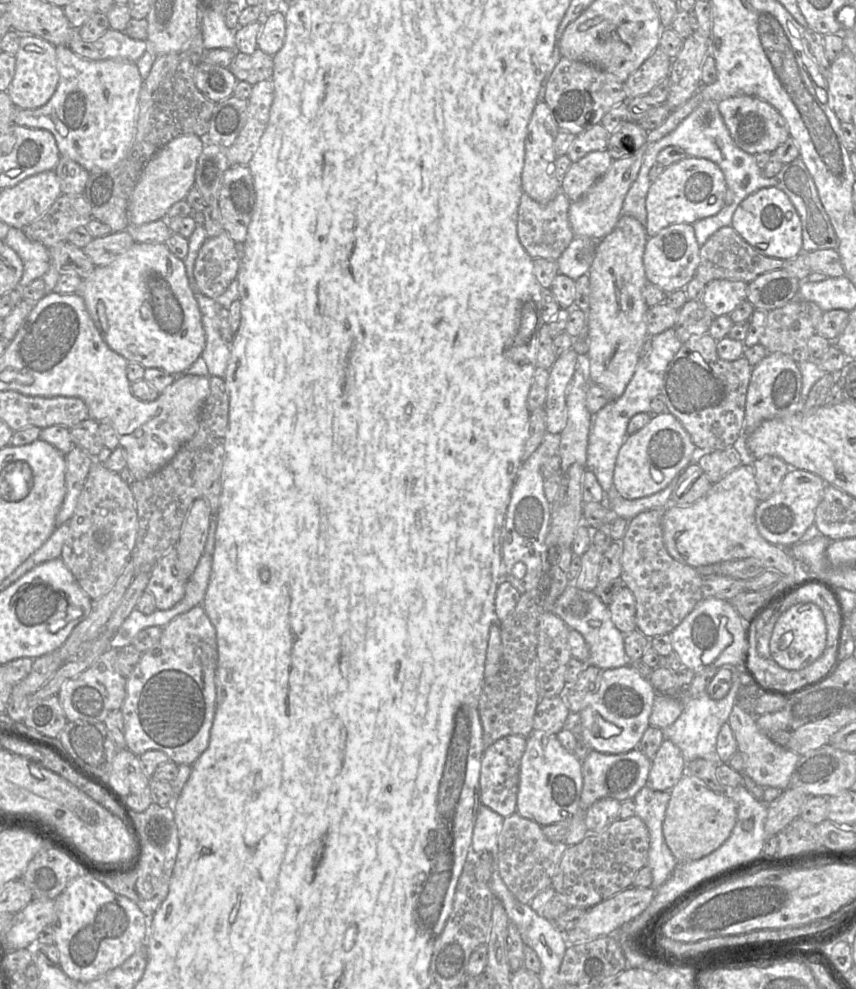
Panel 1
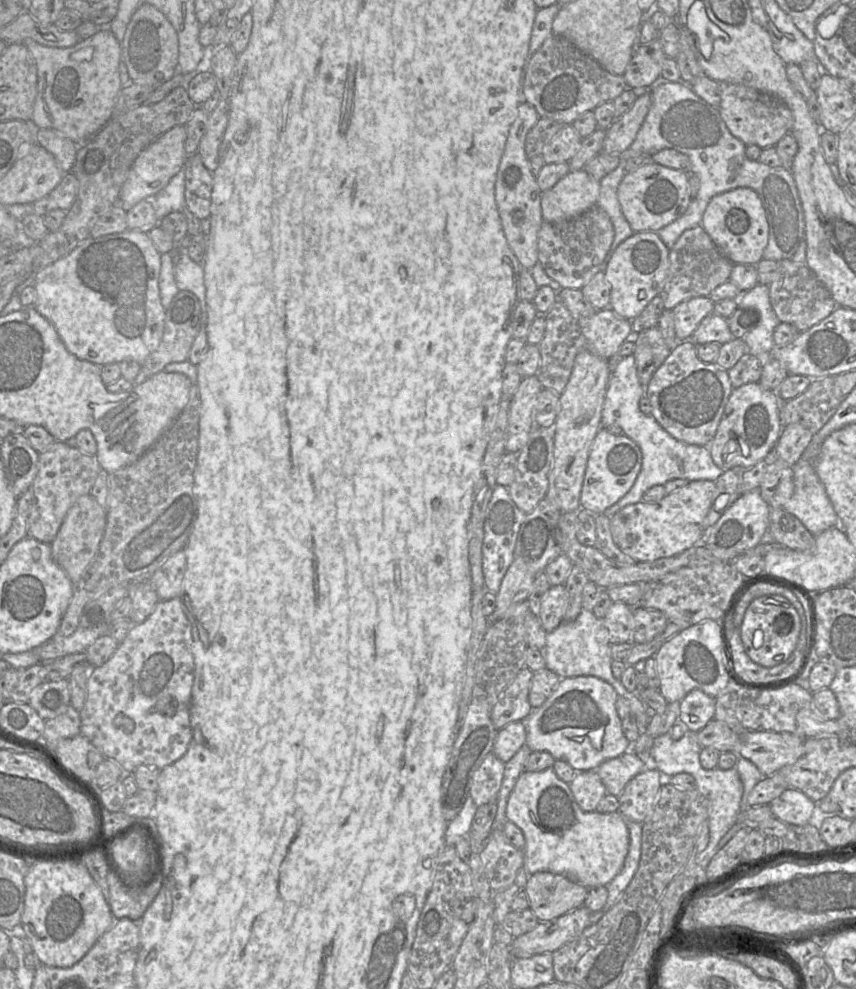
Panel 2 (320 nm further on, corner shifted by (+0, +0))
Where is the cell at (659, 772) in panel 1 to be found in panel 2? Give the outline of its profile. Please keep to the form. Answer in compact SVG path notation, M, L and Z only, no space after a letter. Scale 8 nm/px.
M645 768L618 796L619 812L626 820L643 824L651 815L665 777L657 768Z

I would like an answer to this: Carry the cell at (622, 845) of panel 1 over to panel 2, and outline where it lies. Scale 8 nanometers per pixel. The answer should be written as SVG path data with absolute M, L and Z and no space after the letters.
M552 872L530 875L524 890L529 898L529 909L540 922L581 907L589 892L584 885Z

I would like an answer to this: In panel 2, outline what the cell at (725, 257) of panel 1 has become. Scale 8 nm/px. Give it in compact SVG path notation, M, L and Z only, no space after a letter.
M697 226L684 231L669 250L669 268L662 291L659 293L665 309L672 310L677 304L709 294L719 285L729 281L732 263L715 245L711 237Z

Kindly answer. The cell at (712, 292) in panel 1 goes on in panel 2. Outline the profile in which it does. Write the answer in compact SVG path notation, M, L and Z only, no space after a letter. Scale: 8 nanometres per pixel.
M701 296L685 300L672 309L678 341L691 338L700 322L714 313L714 304L708 296Z

